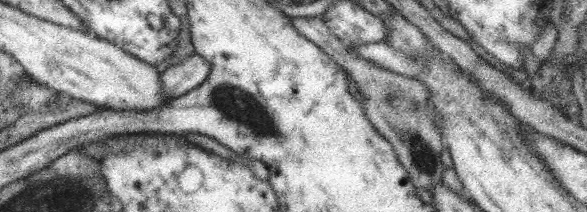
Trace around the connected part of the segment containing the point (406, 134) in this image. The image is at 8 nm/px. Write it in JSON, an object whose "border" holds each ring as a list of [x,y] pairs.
{"border":[[[293,17],[292,25],[312,41],[318,48],[338,64],[346,76],[350,77],[358,86],[358,92],[363,98],[361,102],[366,119],[372,127],[386,139],[394,149],[394,155],[406,172],[415,188],[430,190],[430,186],[441,182],[444,165],[440,161],[441,143],[440,133],[434,128],[431,119],[424,114],[424,108],[430,98],[428,87],[418,79],[408,78],[396,72],[386,71],[369,61],[359,58],[348,44],[337,39],[324,25],[321,17]]]}

